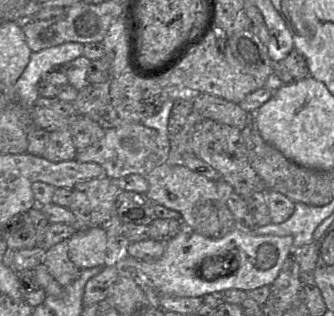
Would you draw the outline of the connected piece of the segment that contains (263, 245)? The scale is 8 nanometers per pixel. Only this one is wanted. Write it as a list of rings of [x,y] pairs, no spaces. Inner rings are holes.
[[[237,227],[230,231],[228,234],[226,234],[224,237],[219,239],[210,239],[207,237],[204,237],[200,234],[197,234],[191,230],[188,230],[184,228],[181,230],[181,232],[175,236],[173,239],[165,243],[165,251],[162,255],[162,257],[155,261],[155,262],[144,262],[144,261],[136,261],[136,278],[140,281],[145,281],[149,286],[152,286],[160,295],[169,295],[169,296],[175,296],[175,297],[182,297],[182,298],[190,298],[190,297],[200,297],[204,298],[204,296],[216,293],[216,292],[224,292],[226,290],[243,290],[243,291],[251,291],[256,288],[259,288],[261,286],[270,286],[275,279],[277,278],[287,256],[293,251],[293,239],[290,236],[285,237],[274,237],[274,236],[255,236],[250,231],[252,230],[244,230],[244,229],[238,229]],[[202,261],[209,262],[205,265],[205,267],[201,267],[203,270],[203,273],[207,276],[207,274],[204,271],[209,271],[216,276],[217,280],[215,281],[205,281],[201,280],[196,276],[196,268],[200,267],[199,264]]]

